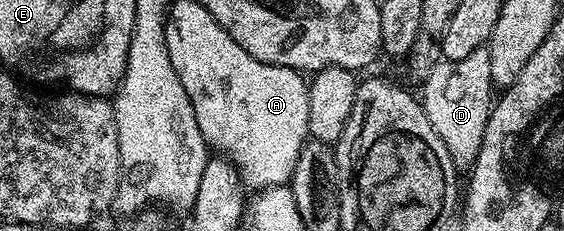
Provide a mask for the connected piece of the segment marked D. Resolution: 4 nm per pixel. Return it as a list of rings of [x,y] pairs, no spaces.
[[[489,46],[478,47],[463,59],[447,59],[435,63],[423,83],[426,84],[422,87],[420,102],[432,129],[436,129],[440,141],[444,141],[448,153],[454,158],[455,167],[473,167],[484,141],[484,129],[488,125],[492,106],[490,91],[495,90]]]

